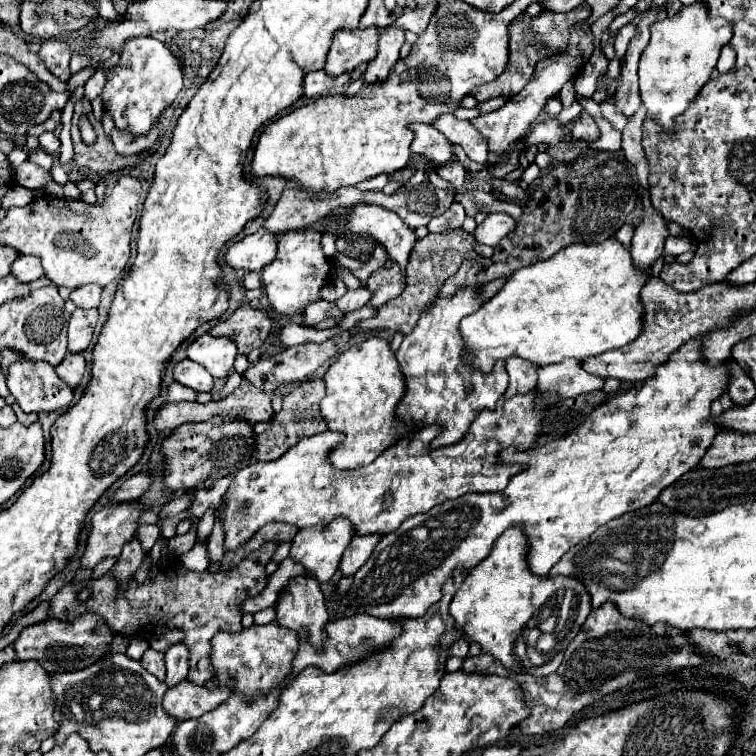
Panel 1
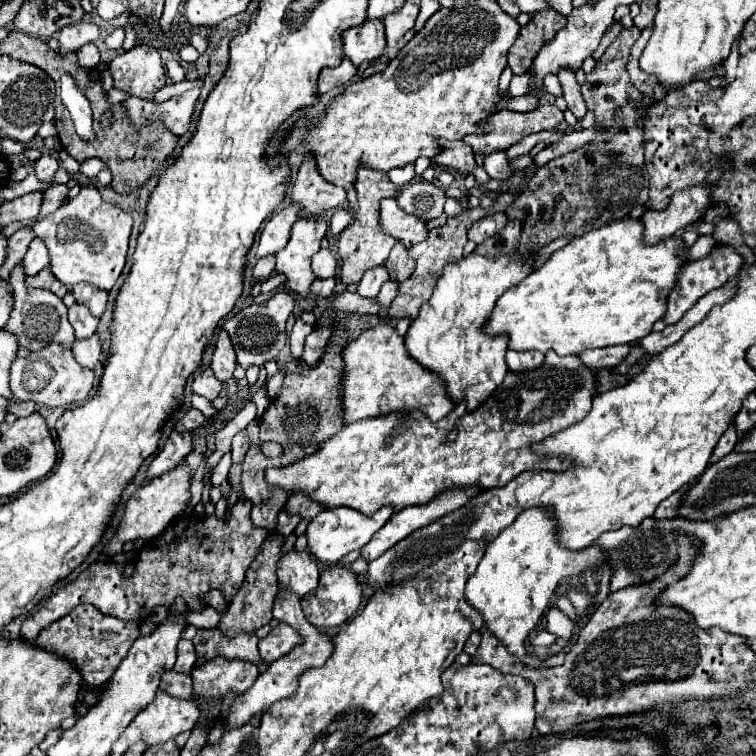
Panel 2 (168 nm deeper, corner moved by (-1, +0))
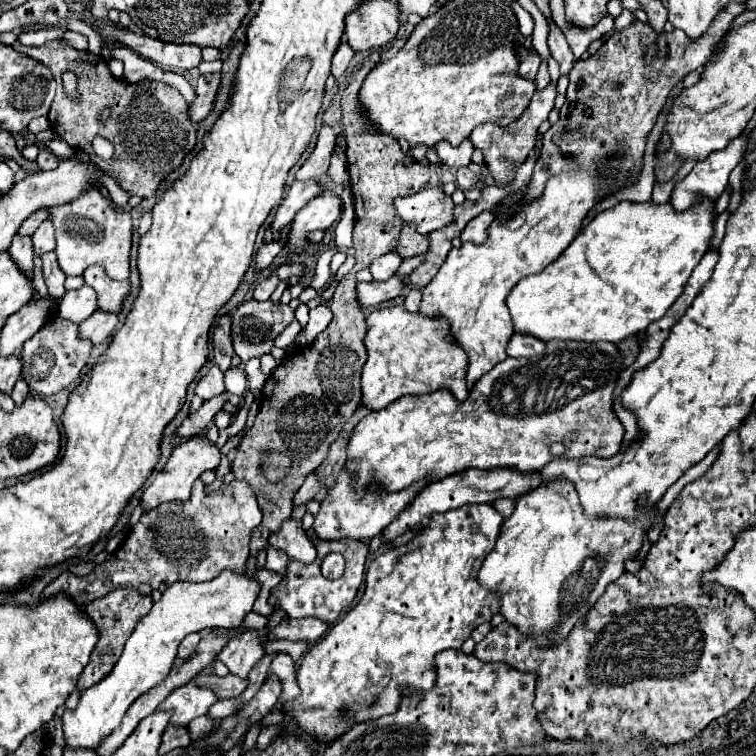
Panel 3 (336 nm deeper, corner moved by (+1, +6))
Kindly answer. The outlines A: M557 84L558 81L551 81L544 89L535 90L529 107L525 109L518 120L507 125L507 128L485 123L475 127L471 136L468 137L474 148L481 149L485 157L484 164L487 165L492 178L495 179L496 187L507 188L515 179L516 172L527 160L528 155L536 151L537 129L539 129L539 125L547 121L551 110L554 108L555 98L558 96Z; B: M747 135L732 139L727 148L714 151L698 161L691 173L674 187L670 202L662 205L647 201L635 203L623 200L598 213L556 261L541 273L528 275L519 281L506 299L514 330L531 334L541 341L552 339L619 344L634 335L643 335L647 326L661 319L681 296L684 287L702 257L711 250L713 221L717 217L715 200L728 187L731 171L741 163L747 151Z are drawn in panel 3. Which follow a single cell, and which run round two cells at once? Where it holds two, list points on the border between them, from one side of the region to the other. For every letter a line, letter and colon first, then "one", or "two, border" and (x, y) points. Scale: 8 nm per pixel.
A: one
B: two, border (714, 200), (702, 196), (684, 210), (677, 210), (670, 202)

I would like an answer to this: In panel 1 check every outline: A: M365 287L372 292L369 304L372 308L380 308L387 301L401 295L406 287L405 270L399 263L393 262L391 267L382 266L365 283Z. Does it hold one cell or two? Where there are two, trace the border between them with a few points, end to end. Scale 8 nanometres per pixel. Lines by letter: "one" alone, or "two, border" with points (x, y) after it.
A: one

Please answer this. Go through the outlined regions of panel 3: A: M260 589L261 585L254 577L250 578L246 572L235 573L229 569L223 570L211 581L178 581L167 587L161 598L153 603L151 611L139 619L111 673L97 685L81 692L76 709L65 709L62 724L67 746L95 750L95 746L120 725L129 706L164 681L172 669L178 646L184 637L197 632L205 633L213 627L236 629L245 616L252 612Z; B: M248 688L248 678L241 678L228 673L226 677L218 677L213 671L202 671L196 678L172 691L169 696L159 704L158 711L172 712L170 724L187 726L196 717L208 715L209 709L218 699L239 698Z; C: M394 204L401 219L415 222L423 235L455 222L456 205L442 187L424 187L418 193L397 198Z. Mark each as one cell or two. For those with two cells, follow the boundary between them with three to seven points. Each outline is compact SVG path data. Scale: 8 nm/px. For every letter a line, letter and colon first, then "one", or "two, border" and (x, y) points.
A: one
B: two, border (196, 678), (200, 685), (209, 687), (218, 698)
C: one

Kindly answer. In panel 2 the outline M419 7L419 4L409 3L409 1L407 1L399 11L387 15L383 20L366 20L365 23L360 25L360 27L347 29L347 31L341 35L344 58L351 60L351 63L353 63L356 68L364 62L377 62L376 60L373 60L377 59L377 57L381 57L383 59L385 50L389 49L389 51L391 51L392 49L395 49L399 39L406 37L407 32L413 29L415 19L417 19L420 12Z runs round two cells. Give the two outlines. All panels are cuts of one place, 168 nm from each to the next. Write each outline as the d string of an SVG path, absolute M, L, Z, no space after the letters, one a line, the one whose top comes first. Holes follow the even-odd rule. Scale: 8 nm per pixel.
M407 1L399 11L387 15L383 19L386 37L386 49L391 51L397 47L399 39L406 37L407 32L413 29L415 19L420 12L420 5Z
M366 20L360 27L347 29L341 35L344 58L351 60L356 68L364 62L375 63L377 57L383 59L386 50L383 20Z

